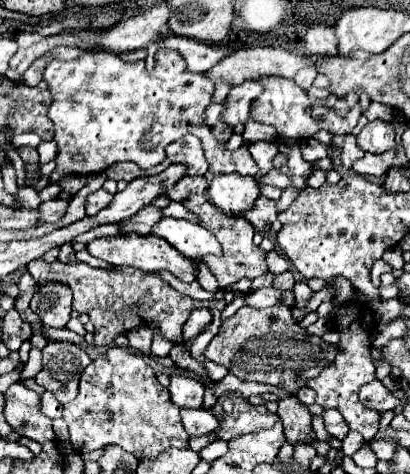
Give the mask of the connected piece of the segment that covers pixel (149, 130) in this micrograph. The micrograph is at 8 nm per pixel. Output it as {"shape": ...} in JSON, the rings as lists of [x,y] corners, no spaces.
{"shape":[[[85,50],[81,58],[61,62],[51,60],[45,68],[43,80],[51,90],[51,106],[49,118],[55,126],[55,142],[59,146],[59,154],[55,158],[57,168],[51,174],[53,180],[59,180],[67,174],[99,174],[117,162],[135,162],[141,168],[151,168],[167,158],[165,148],[171,142],[181,140],[185,134],[193,134],[201,140],[203,152],[209,164],[211,174],[257,174],[257,164],[249,154],[247,146],[241,146],[235,152],[225,150],[223,144],[213,140],[213,132],[201,124],[201,116],[205,106],[209,106],[213,96],[213,82],[203,74],[185,72],[185,62],[179,60],[175,52],[157,52],[155,68],[145,70],[145,62],[123,62],[117,54],[109,50]]]}

